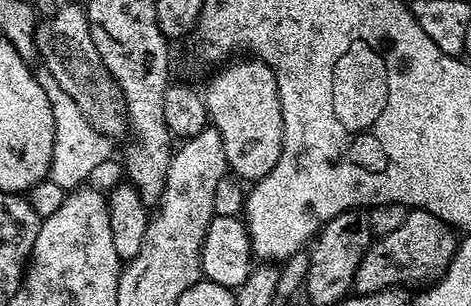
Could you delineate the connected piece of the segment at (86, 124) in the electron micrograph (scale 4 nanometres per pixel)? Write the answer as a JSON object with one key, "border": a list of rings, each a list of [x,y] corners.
{"border":[[[42,68],[34,71],[35,79],[41,84],[45,96],[49,96],[49,104],[53,108],[53,128],[55,129],[55,139],[53,140],[53,160],[51,161],[51,172],[49,179],[66,192],[78,190],[84,185],[83,182],[98,166],[103,166],[111,158],[116,143],[108,138],[93,125],[73,104],[69,98],[69,92],[53,80],[53,76],[48,70]]]}

